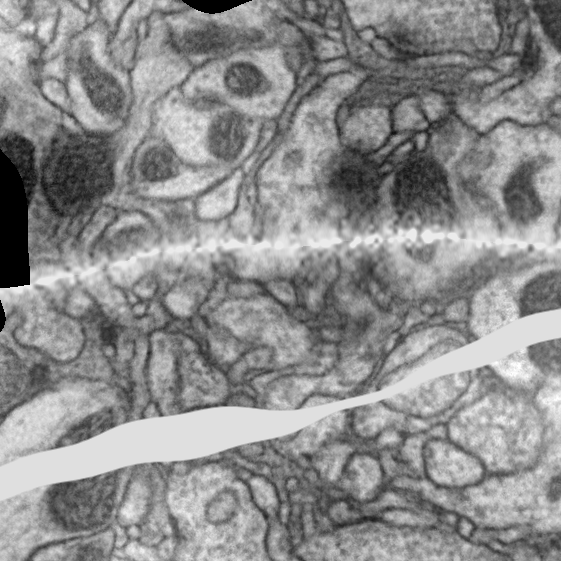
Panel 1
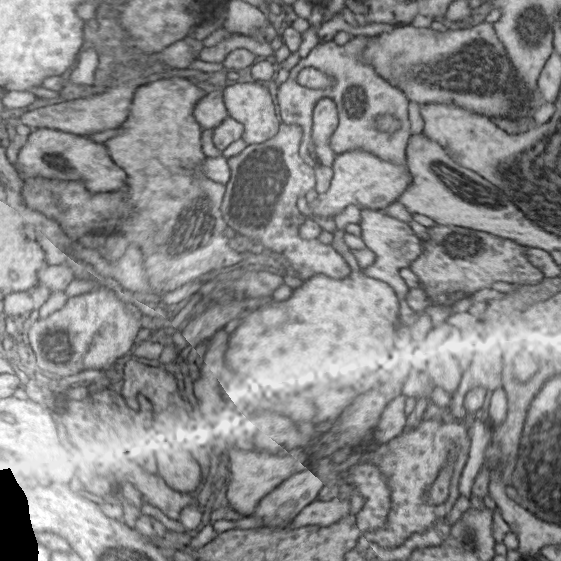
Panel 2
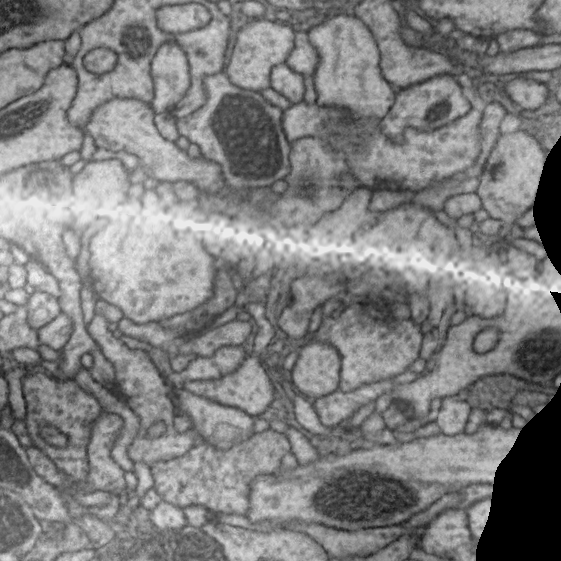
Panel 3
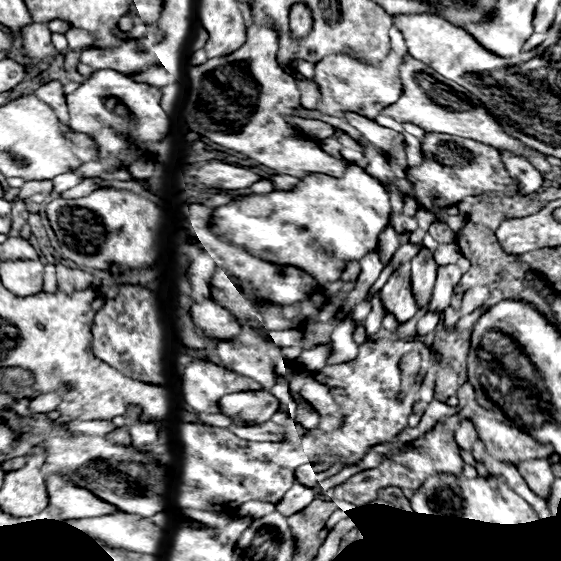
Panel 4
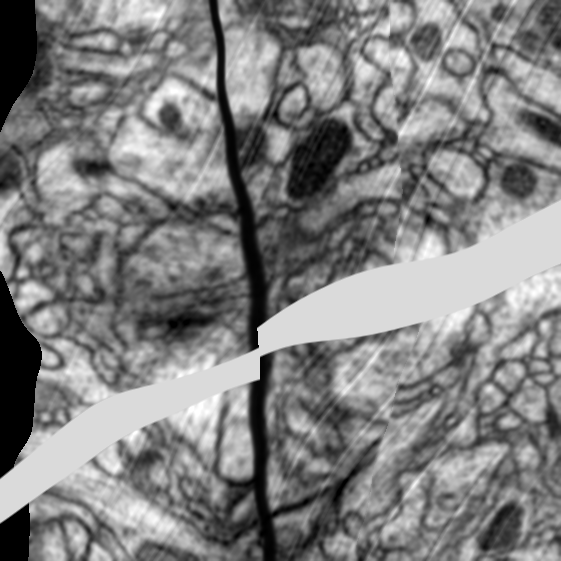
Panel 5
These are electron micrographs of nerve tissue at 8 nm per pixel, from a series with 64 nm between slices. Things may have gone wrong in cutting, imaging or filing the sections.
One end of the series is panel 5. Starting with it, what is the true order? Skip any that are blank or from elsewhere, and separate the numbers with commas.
5, 3, 2, 4, 1

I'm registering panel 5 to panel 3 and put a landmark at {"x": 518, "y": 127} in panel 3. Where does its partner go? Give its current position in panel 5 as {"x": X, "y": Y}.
{"x": 80, "y": 125}

